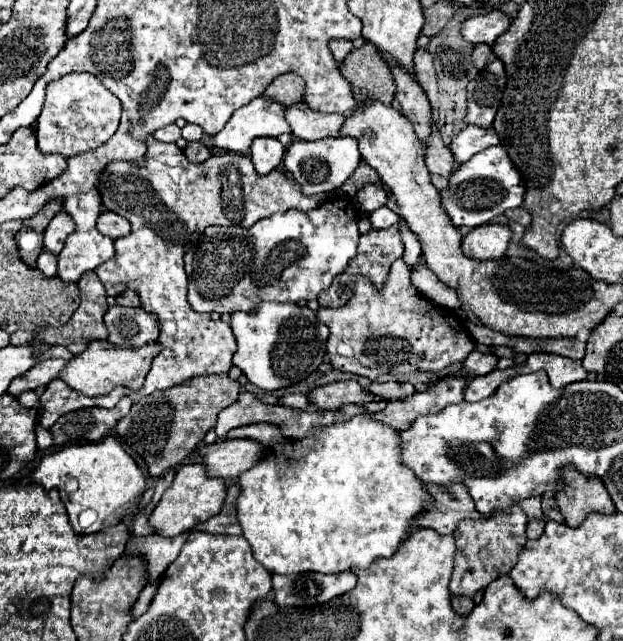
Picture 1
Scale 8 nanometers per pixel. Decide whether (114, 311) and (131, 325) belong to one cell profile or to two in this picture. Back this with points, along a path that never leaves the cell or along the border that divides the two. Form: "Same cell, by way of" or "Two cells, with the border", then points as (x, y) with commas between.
Same cell, by way of (121, 326)

